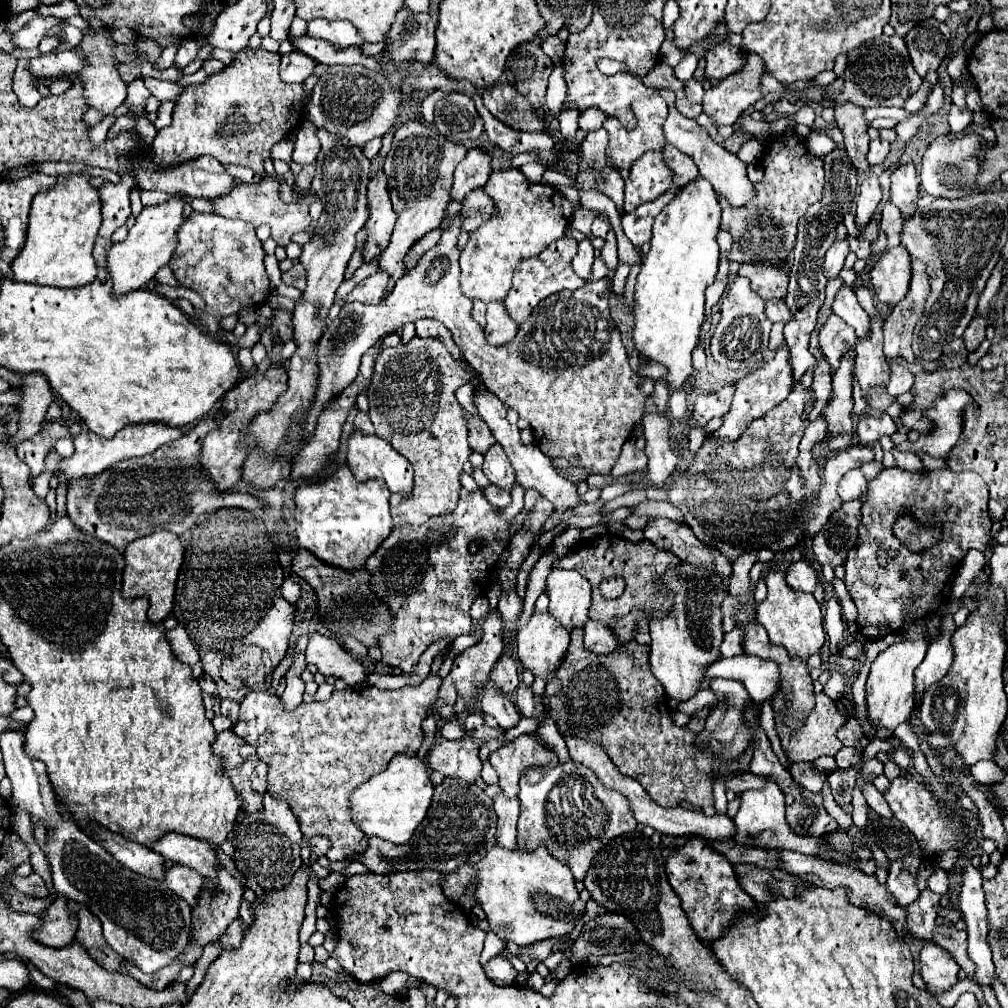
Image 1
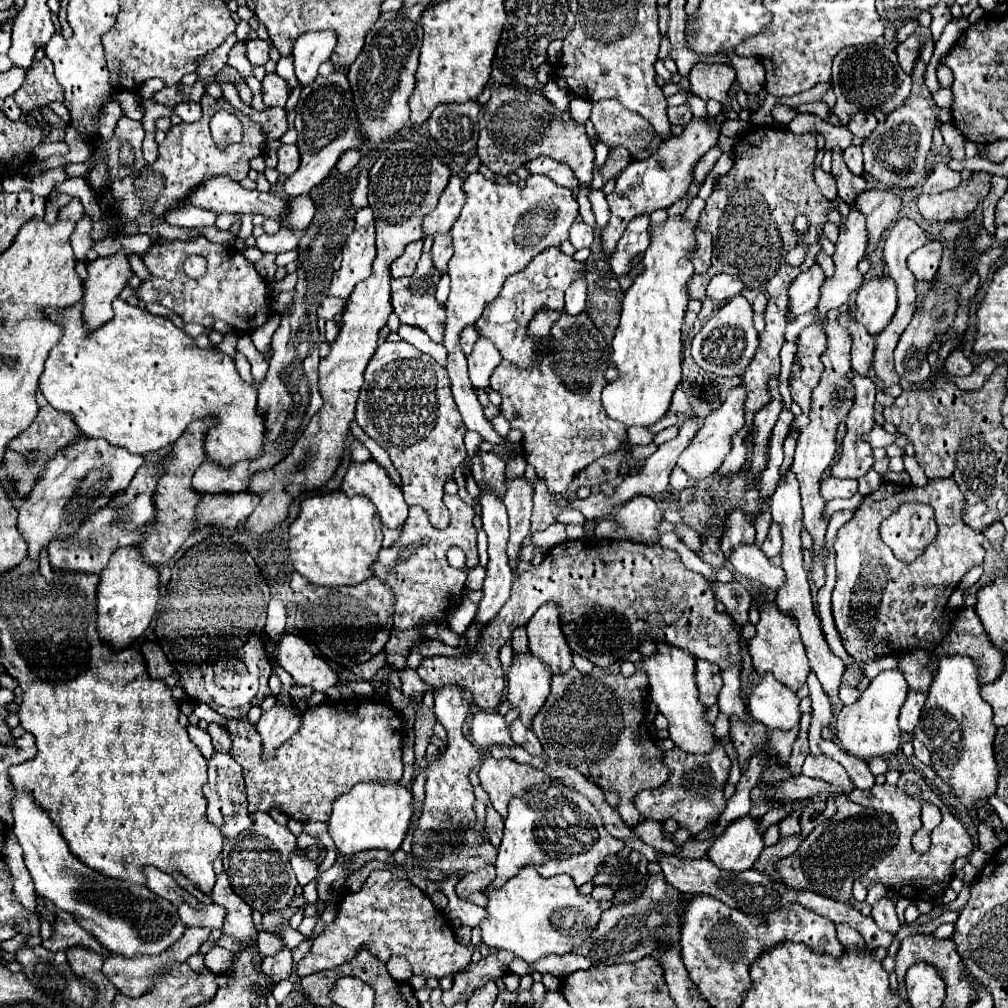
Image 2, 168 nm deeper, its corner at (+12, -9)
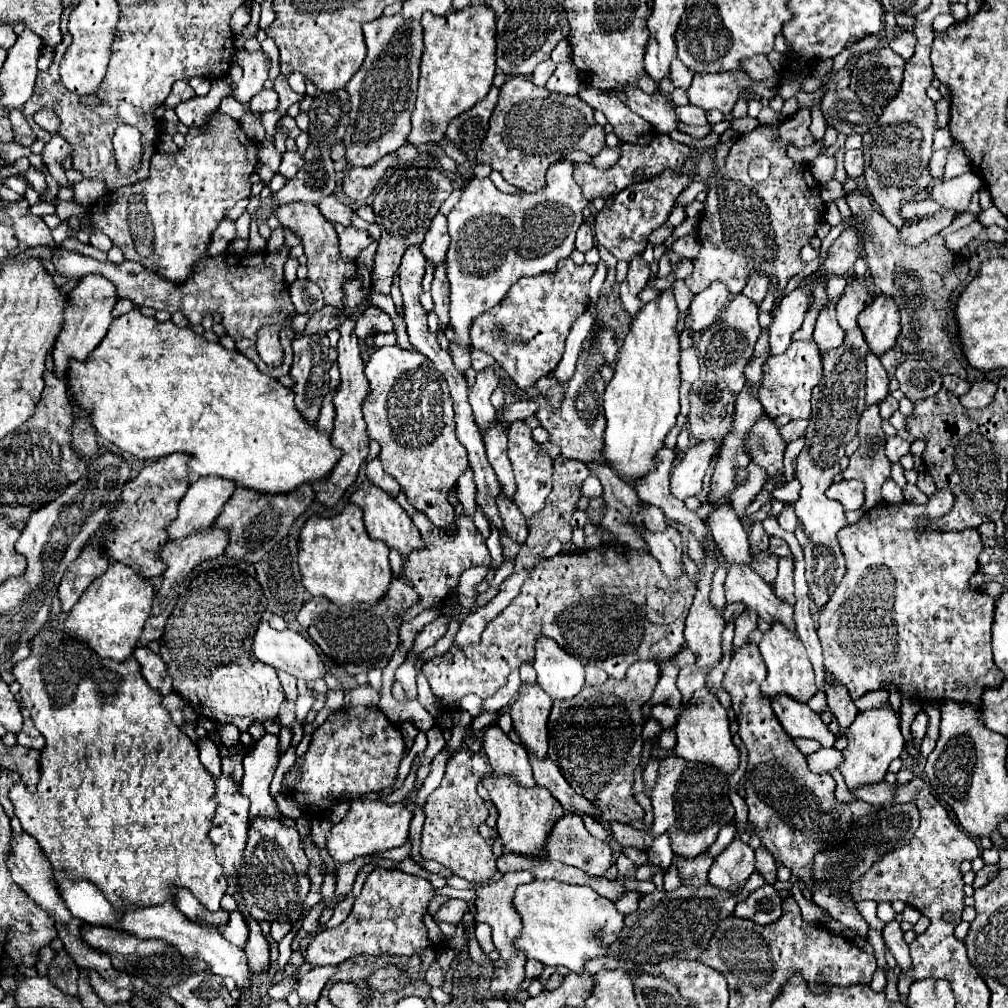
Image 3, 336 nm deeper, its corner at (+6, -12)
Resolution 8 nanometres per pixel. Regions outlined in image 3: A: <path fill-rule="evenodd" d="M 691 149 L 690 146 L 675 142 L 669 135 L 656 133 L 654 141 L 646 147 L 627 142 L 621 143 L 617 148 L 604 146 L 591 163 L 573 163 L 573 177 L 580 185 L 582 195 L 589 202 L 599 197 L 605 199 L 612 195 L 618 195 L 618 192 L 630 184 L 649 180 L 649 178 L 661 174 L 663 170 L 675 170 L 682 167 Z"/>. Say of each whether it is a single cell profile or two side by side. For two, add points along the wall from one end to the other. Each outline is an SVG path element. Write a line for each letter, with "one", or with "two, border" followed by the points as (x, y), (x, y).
A: two, border (619, 147), (617, 160), (612, 165), (601, 168), (591, 163)

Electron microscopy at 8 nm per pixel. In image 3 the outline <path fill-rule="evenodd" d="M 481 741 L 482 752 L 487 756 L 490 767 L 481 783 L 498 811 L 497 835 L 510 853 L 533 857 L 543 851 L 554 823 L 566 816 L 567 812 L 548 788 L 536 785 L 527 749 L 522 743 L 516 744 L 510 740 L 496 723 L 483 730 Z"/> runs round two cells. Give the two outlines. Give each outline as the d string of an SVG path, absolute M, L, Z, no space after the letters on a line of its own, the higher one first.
M496 723L483 730L481 741L490 772L496 776L512 775L522 787L536 785L527 749L522 743L510 740Z
M490 771L484 775L481 783L488 790L489 799L497 808L497 835L502 839L503 847L510 853L527 857L541 853L554 823L567 814L550 790L538 785L522 787L512 775L496 776Z

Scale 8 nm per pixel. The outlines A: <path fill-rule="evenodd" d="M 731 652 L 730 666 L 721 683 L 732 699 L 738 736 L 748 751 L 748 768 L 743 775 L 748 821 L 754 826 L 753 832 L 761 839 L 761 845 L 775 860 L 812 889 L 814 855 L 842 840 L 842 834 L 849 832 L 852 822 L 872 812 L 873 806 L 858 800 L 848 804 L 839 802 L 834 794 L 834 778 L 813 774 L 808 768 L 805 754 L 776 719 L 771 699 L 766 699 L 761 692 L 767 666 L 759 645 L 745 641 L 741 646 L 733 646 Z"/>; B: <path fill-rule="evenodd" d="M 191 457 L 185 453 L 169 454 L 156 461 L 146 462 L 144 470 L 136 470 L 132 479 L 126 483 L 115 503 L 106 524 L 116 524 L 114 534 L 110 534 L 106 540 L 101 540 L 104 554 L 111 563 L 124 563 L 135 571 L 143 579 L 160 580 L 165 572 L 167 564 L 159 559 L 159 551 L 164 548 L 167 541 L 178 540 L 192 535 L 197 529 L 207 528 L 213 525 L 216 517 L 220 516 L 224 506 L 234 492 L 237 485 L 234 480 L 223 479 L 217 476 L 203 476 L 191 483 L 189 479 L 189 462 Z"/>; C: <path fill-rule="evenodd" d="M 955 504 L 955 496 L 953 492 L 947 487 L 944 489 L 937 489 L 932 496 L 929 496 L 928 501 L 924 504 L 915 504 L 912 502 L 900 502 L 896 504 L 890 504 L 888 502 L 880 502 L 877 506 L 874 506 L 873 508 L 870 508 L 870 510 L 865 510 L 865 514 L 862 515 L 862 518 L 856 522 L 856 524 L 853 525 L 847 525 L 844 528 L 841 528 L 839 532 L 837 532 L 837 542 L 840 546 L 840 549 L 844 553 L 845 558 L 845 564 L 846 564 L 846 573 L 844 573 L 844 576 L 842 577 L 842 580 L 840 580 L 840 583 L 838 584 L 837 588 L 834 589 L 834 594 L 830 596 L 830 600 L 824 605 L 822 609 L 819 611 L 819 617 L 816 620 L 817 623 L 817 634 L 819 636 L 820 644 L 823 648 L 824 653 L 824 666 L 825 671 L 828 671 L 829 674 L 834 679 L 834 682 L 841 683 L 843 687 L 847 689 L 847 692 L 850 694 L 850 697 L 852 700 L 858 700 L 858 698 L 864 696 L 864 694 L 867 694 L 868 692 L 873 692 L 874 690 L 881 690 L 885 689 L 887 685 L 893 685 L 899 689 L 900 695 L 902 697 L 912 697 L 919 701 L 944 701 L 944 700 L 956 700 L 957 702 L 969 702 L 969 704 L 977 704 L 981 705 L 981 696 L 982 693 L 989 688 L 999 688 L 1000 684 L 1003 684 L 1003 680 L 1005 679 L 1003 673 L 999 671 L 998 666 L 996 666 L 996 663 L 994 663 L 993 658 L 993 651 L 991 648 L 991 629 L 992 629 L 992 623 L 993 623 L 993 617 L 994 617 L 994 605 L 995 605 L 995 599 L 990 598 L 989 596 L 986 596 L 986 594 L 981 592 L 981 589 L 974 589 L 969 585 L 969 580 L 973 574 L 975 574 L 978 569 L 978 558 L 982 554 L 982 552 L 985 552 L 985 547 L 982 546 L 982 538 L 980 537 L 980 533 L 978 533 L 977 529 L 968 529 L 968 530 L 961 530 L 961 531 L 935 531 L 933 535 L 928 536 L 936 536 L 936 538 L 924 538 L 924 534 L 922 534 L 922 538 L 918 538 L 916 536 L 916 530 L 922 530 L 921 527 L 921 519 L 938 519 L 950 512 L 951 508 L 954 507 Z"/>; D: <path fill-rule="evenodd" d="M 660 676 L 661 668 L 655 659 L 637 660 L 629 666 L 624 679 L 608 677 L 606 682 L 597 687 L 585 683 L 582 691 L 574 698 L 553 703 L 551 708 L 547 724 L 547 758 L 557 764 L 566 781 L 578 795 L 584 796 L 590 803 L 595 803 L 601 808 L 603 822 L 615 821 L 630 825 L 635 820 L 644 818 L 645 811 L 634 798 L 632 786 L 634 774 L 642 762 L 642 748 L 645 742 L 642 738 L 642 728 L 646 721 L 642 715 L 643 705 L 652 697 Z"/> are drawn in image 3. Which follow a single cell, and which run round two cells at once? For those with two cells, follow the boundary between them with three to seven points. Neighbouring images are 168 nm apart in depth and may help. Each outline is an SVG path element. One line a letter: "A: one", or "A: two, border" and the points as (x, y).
A: one
B: two, border (191, 483), (179, 500), (177, 515), (166, 529), (167, 540)
C: one
D: one

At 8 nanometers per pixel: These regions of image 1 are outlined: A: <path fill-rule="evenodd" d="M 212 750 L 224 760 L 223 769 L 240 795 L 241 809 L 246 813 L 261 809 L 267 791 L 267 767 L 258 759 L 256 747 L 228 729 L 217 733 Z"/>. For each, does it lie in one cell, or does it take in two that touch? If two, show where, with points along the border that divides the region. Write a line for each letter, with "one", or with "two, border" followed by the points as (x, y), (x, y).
A: one

